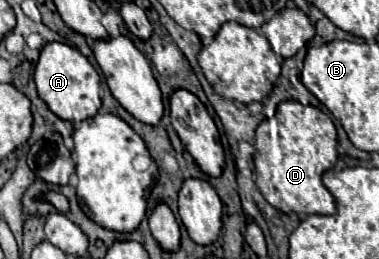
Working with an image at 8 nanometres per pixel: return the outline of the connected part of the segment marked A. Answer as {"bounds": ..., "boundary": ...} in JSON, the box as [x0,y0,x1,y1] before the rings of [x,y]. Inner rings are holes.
{"bounds":[34,42,100,122],"boundary":[[[50,42],[42,48],[40,60],[34,70],[34,82],[38,96],[48,104],[48,108],[62,120],[68,122],[82,122],[92,118],[100,110],[100,78],[98,72],[92,68],[92,64],[86,60],[86,56],[80,54],[80,50]]]}

